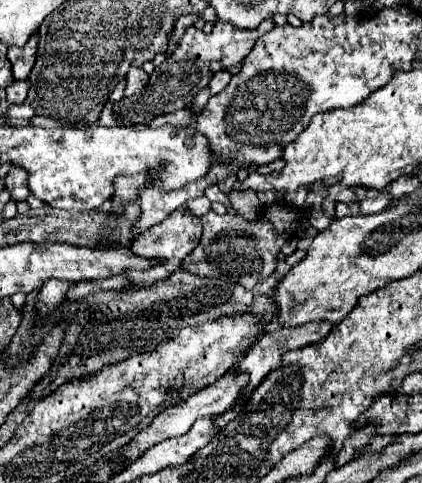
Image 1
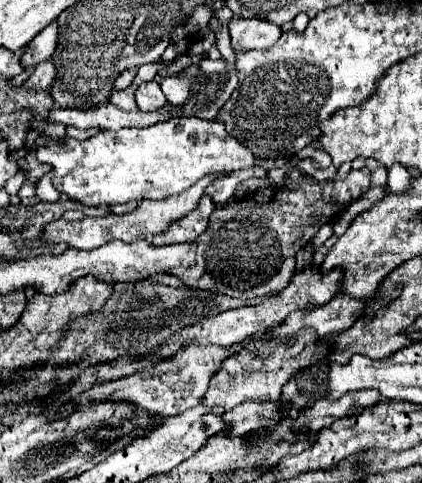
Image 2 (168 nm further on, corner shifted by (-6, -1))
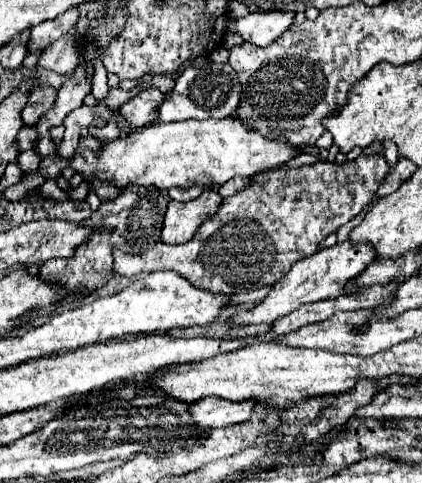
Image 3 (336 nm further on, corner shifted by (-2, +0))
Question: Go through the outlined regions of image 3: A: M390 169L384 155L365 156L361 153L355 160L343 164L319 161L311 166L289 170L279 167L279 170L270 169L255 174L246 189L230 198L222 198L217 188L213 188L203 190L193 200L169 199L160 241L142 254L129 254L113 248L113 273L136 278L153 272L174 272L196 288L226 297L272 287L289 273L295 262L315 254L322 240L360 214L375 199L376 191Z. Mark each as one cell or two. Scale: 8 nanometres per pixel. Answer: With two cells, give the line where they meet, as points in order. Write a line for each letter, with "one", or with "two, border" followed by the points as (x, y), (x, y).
A: two, border (223, 198), (216, 211), (197, 228), (189, 239), (183, 242), (160, 241)

